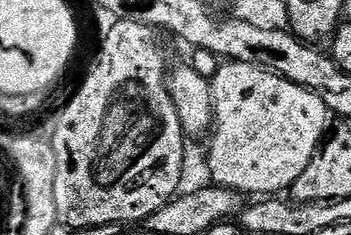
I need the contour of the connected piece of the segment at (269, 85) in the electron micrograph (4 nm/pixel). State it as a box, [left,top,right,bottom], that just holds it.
[208,62,330,197]

